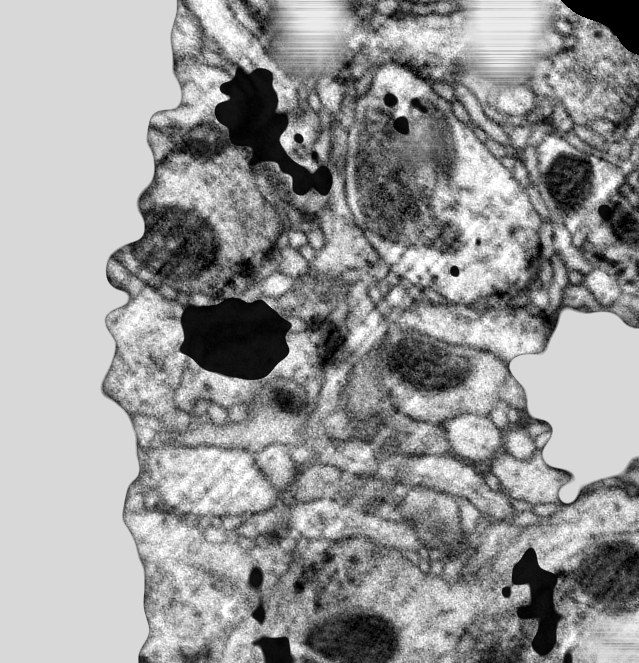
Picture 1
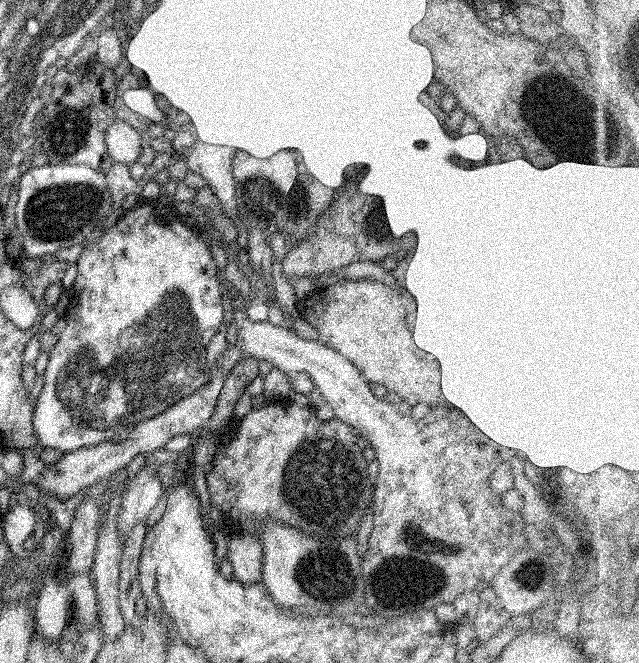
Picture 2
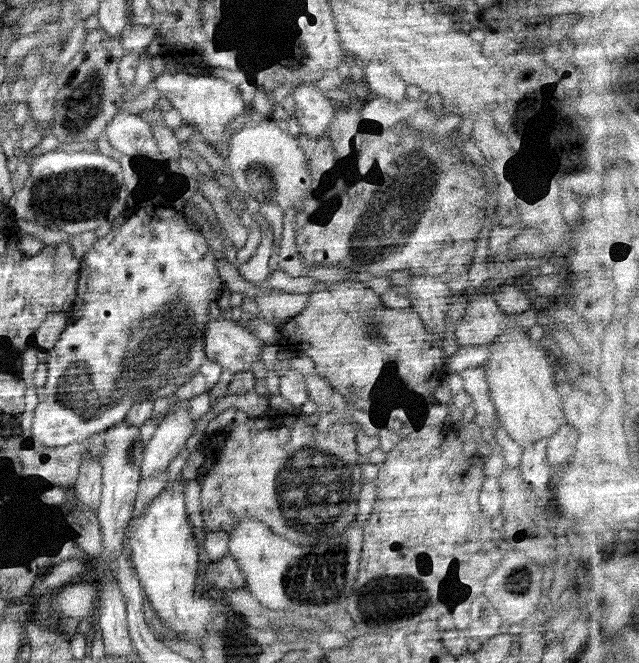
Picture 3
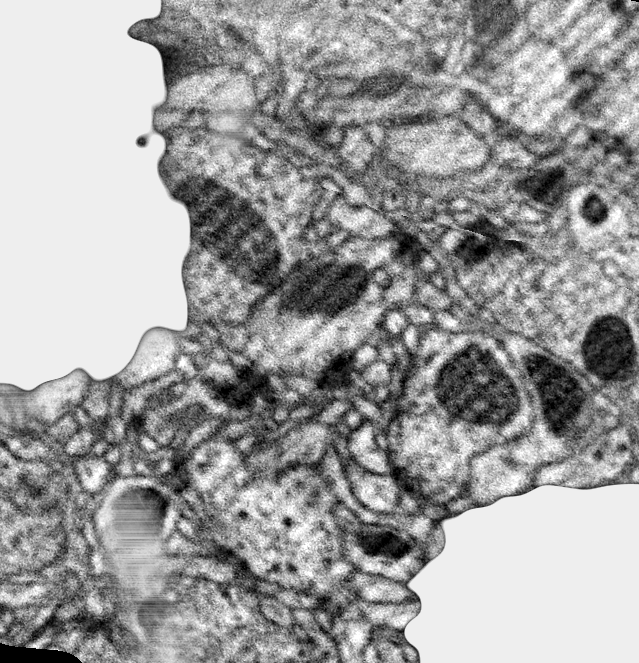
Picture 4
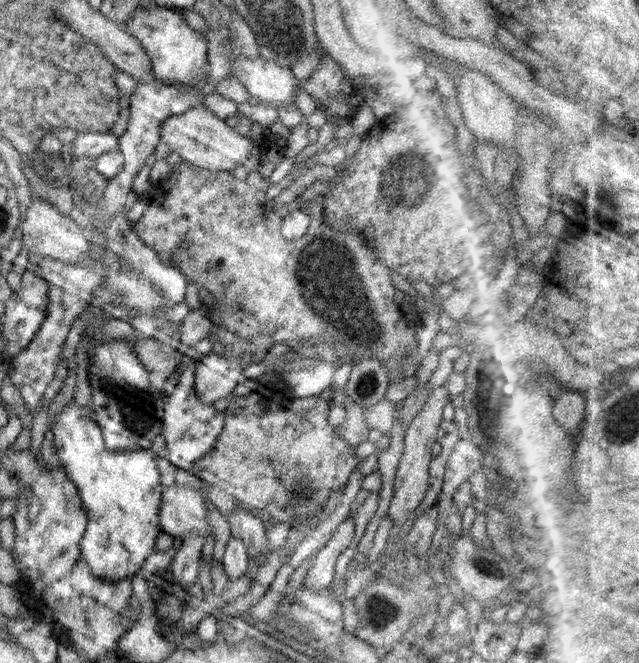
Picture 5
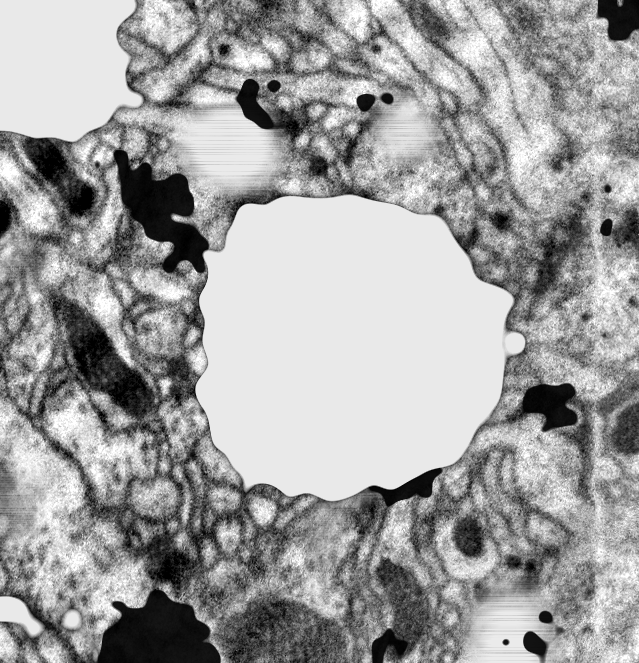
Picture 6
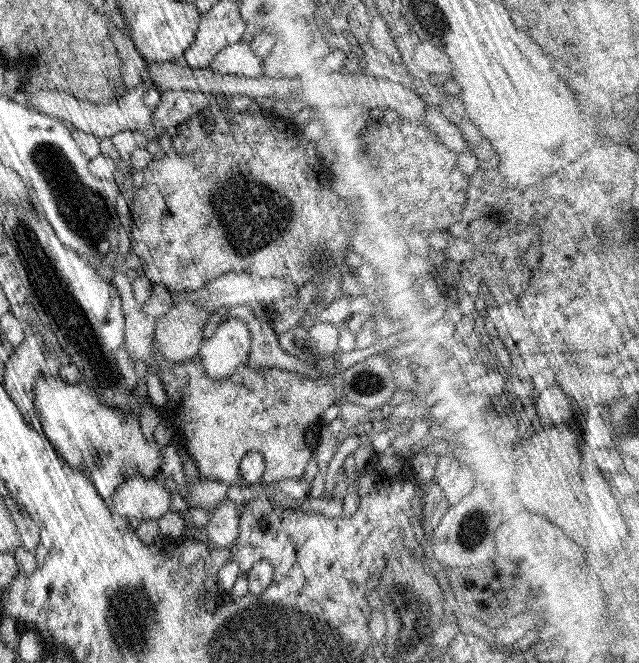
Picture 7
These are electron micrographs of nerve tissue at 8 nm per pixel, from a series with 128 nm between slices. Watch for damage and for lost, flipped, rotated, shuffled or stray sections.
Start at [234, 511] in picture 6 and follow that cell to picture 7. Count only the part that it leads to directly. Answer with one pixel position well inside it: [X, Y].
[206, 494]

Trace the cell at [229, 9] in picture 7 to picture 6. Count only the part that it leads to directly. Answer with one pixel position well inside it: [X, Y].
[161, 86]

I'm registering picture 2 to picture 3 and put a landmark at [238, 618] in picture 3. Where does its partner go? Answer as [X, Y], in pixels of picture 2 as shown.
[243, 604]

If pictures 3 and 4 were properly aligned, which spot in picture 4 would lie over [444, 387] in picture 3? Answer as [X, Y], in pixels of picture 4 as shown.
[419, 231]

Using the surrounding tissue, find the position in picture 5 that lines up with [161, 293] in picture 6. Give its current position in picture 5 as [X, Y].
[164, 303]

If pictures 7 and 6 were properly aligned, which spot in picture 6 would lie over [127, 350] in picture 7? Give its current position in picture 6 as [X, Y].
[123, 342]

